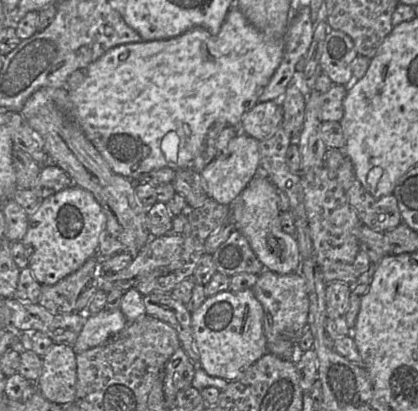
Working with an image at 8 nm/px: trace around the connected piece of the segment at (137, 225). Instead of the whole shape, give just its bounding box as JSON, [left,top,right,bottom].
[21,87,151,263]

